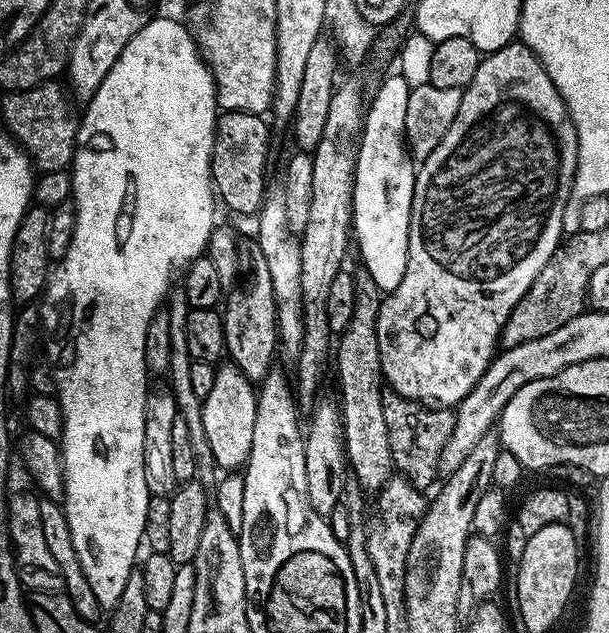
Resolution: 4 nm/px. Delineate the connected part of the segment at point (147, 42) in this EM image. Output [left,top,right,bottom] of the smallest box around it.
[40,18,220,609]

